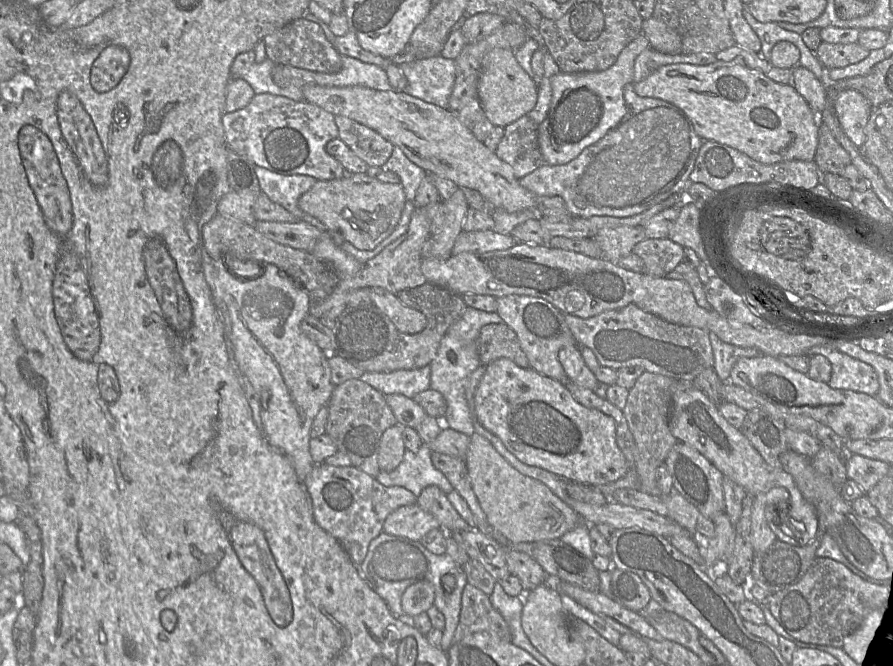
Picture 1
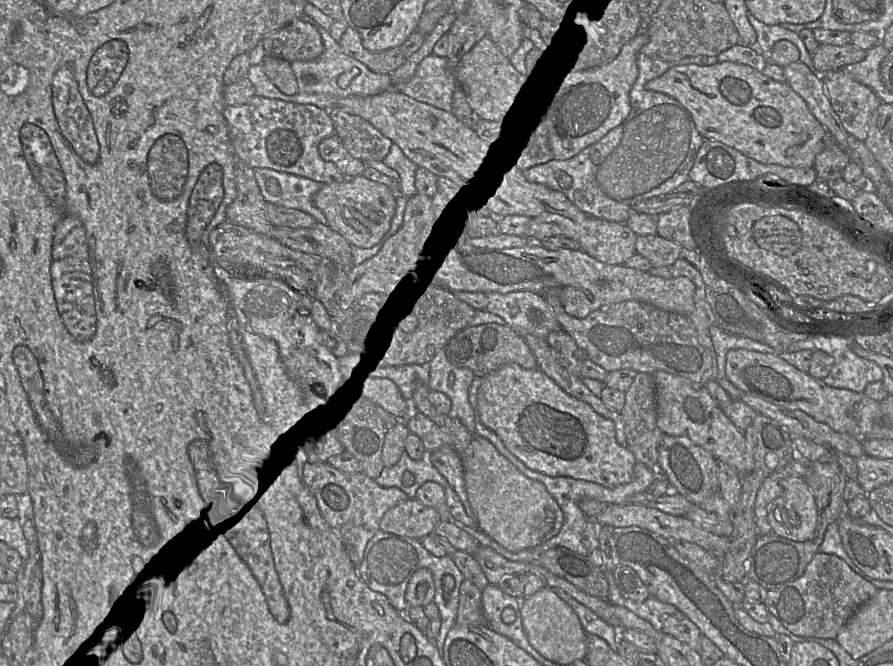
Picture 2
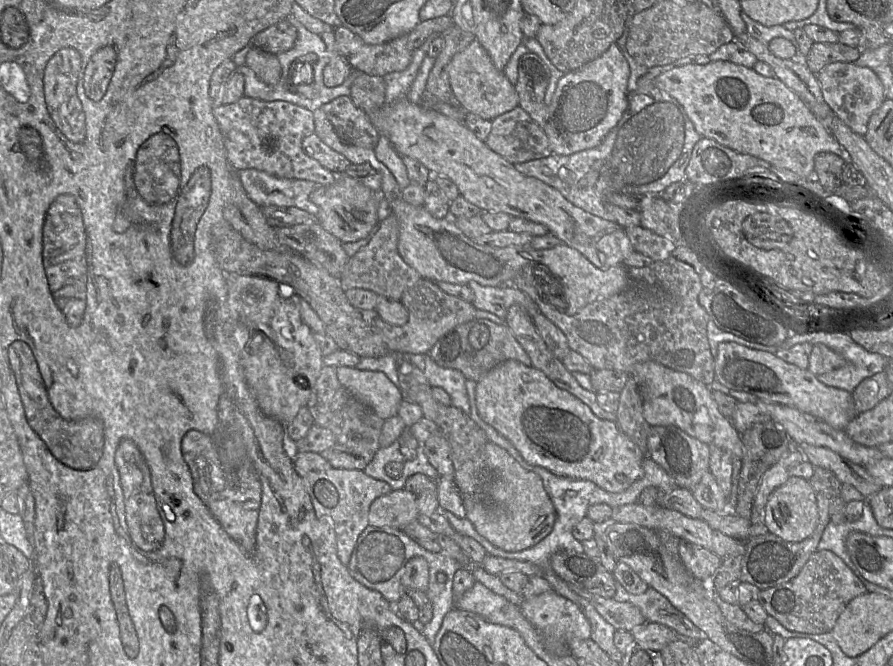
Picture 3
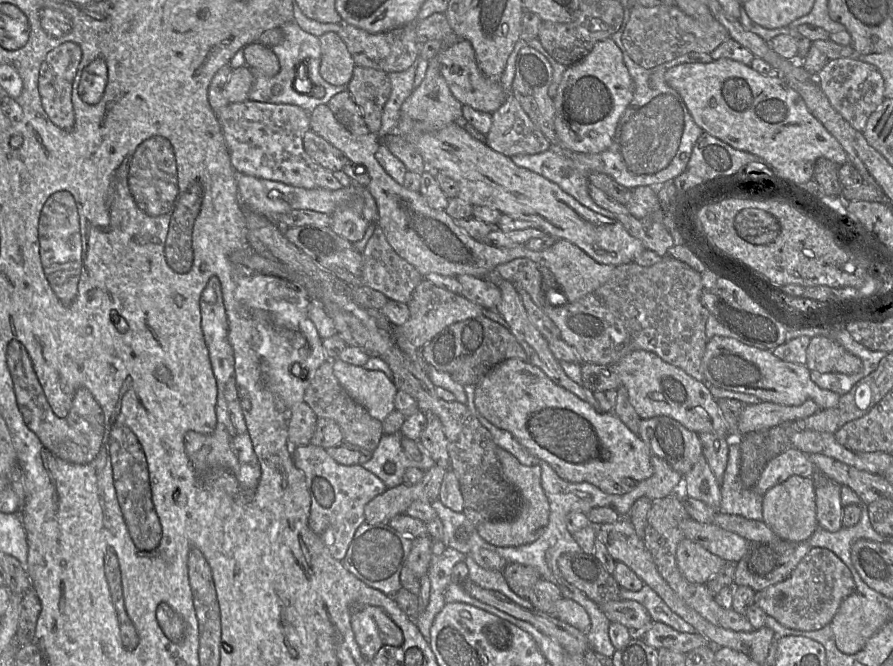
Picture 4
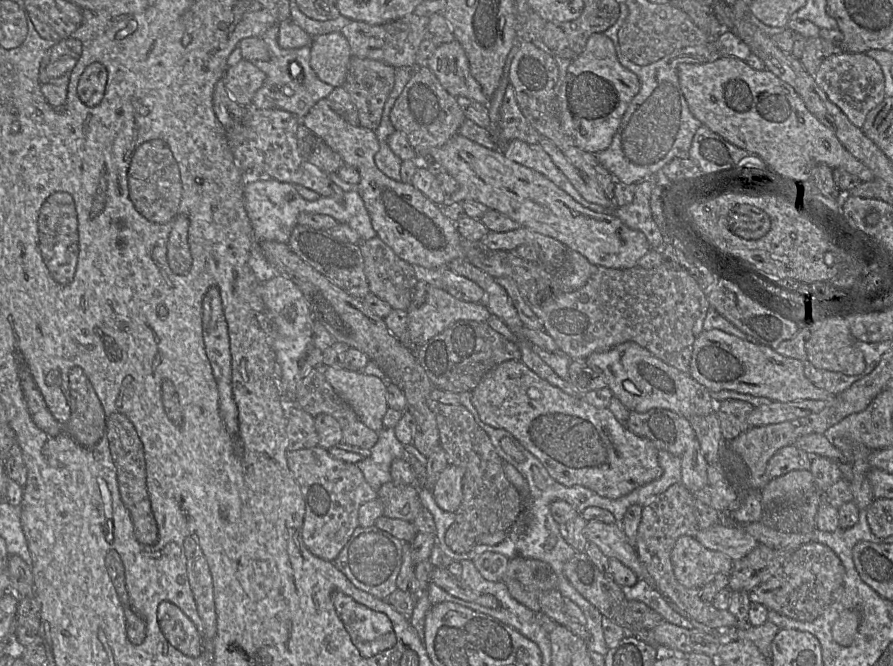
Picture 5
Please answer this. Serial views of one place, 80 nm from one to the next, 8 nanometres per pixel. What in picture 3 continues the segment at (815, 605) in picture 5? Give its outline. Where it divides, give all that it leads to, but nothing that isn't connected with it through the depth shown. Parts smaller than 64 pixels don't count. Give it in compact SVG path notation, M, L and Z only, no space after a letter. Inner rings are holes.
M829 550L814 552L800 573L790 581L763 589L758 602L769 616L794 632L824 634L831 632L847 604L867 589L843 560Z

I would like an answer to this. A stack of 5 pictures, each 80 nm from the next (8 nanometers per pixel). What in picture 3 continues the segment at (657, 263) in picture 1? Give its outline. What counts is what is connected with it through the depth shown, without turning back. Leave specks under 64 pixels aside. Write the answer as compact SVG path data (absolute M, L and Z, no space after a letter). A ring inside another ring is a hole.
M641 225L626 227L625 232L634 251L650 257L653 261L667 259L677 246L672 239L660 236Z

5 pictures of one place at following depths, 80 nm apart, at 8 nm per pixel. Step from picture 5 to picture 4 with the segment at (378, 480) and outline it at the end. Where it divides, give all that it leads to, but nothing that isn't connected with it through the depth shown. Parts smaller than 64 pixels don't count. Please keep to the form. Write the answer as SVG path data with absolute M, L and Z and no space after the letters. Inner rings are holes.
M400 433L383 434L377 448L372 452L370 460L362 465L363 468L381 479L387 488L403 484L403 475L410 467L419 468L425 472L436 464L421 445L422 459L420 461L410 459L402 447L401 438ZM388 462L395 465L394 473L385 472L384 466Z

